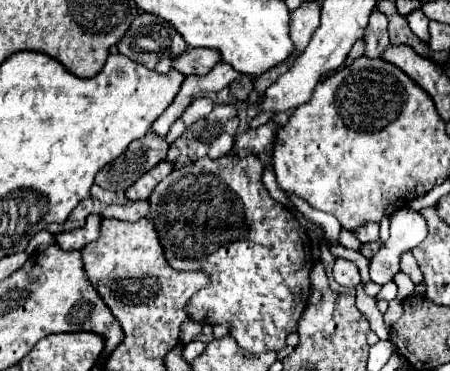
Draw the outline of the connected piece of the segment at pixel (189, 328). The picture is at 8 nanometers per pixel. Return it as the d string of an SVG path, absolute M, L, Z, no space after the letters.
M187 319L180 328L180 341L183 344L187 344L194 340L195 337L202 331L202 325Z

